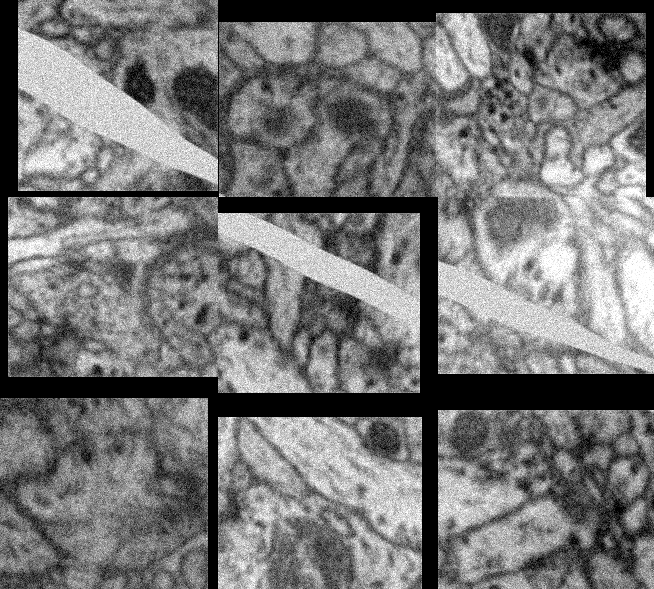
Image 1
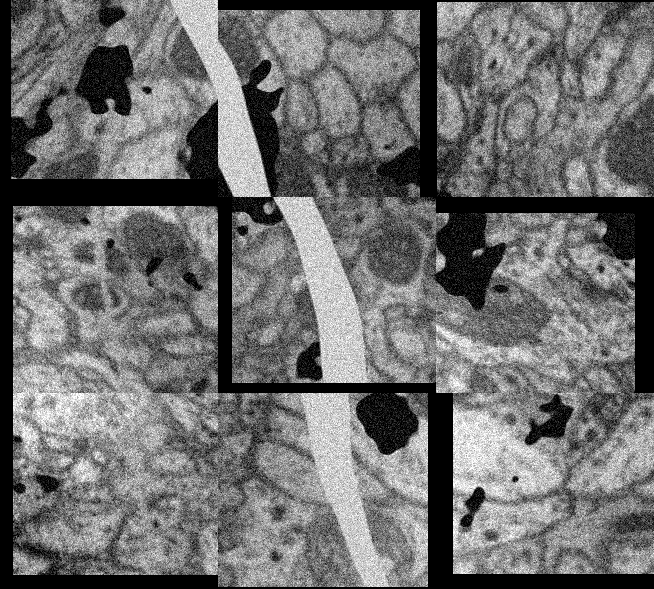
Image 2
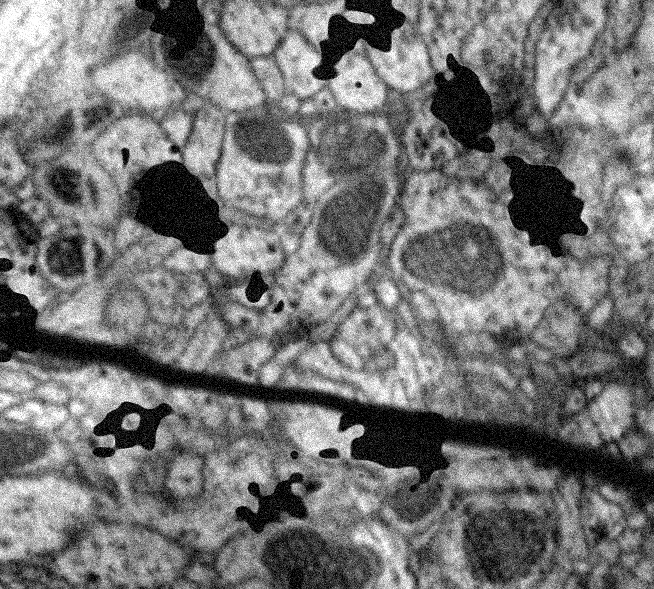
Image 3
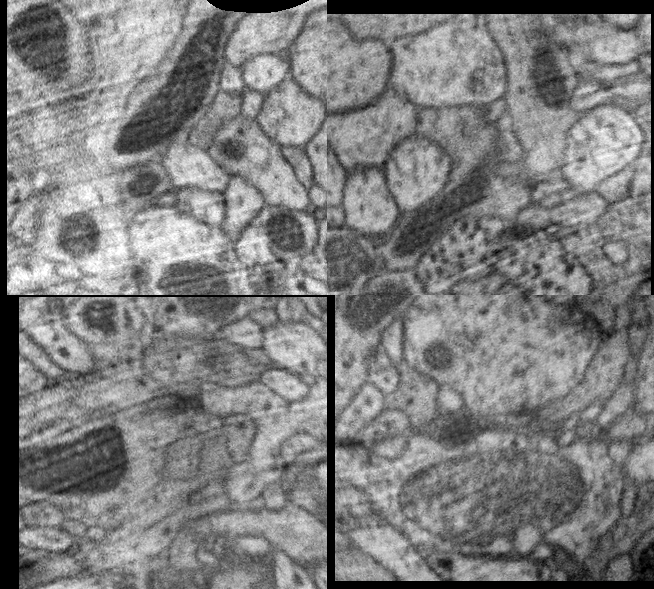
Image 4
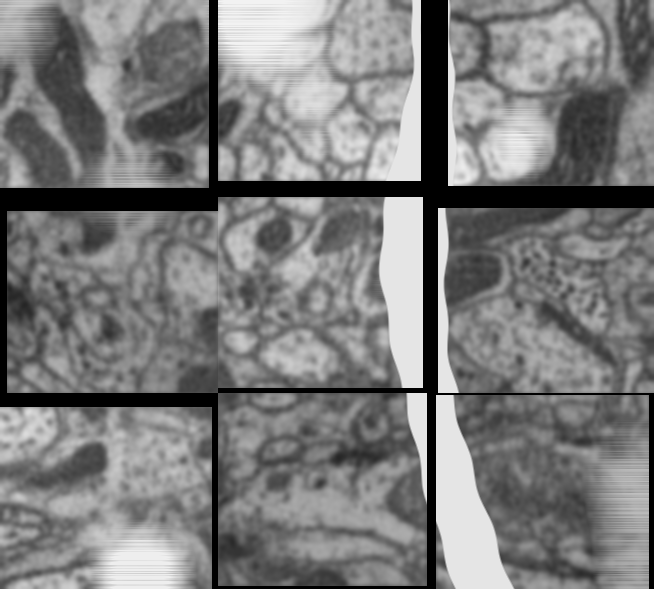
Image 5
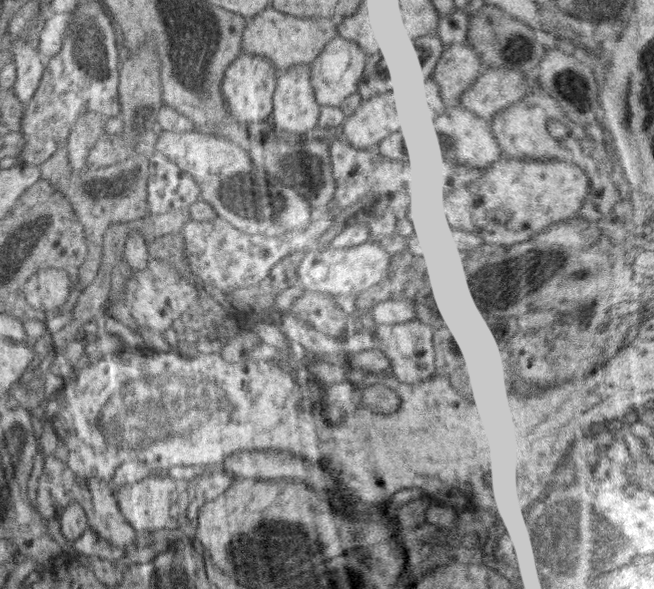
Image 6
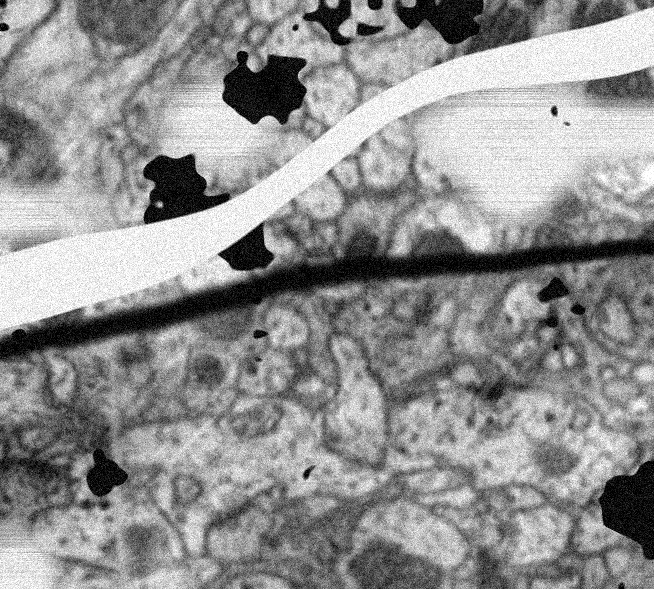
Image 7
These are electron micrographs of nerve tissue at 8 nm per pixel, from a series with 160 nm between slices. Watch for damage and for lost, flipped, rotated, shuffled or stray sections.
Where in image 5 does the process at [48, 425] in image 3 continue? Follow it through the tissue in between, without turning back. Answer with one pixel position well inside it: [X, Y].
[0, 535]

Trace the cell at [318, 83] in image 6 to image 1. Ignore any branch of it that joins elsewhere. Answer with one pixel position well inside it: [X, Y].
[394, 40]

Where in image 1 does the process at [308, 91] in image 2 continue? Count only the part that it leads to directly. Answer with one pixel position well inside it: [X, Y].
[343, 48]

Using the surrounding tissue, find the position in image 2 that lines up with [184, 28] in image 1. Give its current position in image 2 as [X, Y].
[129, 135]

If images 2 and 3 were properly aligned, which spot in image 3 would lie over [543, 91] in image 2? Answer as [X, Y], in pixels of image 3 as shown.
[511, 36]

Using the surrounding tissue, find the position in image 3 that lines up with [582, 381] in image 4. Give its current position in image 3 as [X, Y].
[548, 313]

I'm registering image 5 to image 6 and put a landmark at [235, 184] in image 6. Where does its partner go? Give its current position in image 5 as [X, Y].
[498, 265]

